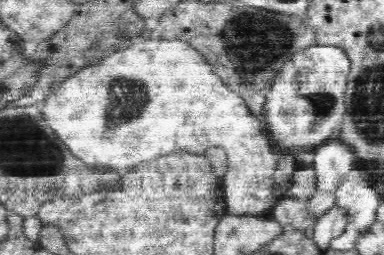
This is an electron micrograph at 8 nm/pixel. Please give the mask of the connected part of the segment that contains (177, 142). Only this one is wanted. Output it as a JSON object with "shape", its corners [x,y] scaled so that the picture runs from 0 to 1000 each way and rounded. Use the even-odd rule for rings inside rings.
{"shape":[[[388,137],[359,161],[346,161],[339,180],[323,184],[323,192],[297,196],[271,212],[266,224],[271,224],[266,239],[250,239],[245,251],[206,271],[198,286],[188,286],[182,298],[146,325],[104,412],[109,463],[115,463],[125,498],[135,506],[146,533],[151,533],[151,545],[156,545],[198,616],[208,616],[208,624],[219,631],[221,647],[234,647],[234,655],[281,655],[281,663],[302,663],[302,671],[313,671],[313,678],[339,678],[339,671],[344,671],[349,655],[359,655],[365,639],[380,639],[380,631],[396,631],[396,624],[443,608],[443,600],[500,600],[505,612],[526,612],[547,569],[573,569],[573,576],[583,576],[583,584],[594,592],[596,624],[596,675],[576,698],[576,741],[586,776],[589,839],[680,851],[695,847],[719,788],[724,788],[724,776],[701,773],[698,733],[703,733],[703,694],[711,667],[719,663],[724,627],[734,608],[740,608],[740,600],[760,604],[768,627],[781,627],[802,651],[815,643],[818,620],[823,616],[823,576],[807,569],[807,576],[771,576],[766,592],[760,592],[760,584],[734,592],[734,584],[703,545],[698,498],[693,498],[667,451],[656,451],[646,404],[641,404],[615,357],[599,357],[594,333],[583,333],[583,325],[573,318],[573,302],[568,302],[557,271],[552,271],[555,255],[542,247],[536,227],[487,161],[469,149],[427,153],[422,145]]]}

